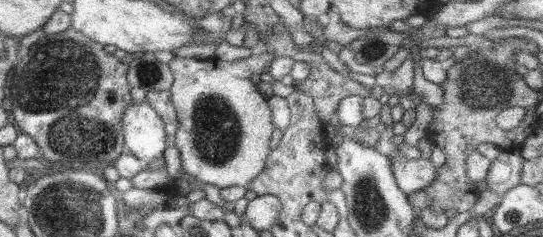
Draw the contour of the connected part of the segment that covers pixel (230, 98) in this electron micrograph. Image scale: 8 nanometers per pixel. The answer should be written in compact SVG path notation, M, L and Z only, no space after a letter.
M272 53L251 55L242 60L226 62L216 58L199 60L198 58L175 57L167 65L172 71L173 84L169 87L170 101L174 106L179 121L176 130L175 146L178 148L182 172L181 182L175 181L169 189L184 189L186 178L193 177L202 184L213 185L219 190L244 187L260 175L266 165L272 131L276 127L272 123L272 113L268 107L268 98L258 91L258 87L250 79L252 75L264 72L268 61L274 60Z

